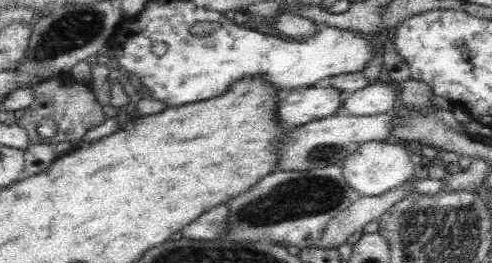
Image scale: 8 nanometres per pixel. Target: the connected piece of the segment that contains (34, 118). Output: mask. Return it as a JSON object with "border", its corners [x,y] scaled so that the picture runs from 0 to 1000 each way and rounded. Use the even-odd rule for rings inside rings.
{"border":[[[136,270],[112,297],[45,331],[59,335],[67,350],[67,376],[37,430],[33,475],[55,502],[63,548],[87,548],[96,536],[108,548],[124,544],[124,536],[161,536],[173,506],[207,475],[213,460],[215,441],[205,418],[207,399],[197,388],[187,342],[140,300]],[[83,460],[106,460],[114,479],[112,513],[104,529],[83,521],[79,506]]]}

